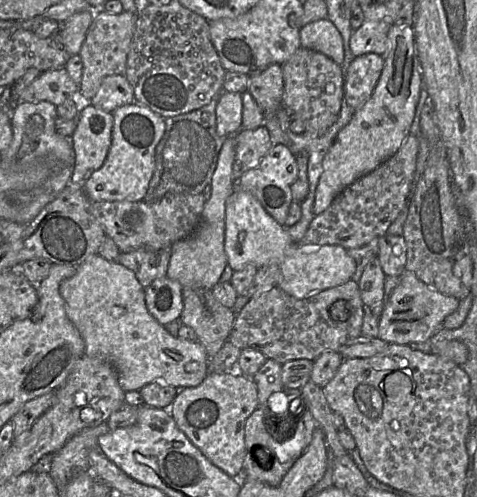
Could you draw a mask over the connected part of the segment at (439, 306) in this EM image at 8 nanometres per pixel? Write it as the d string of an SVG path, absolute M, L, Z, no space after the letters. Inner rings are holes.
M404 269L399 283L384 301L384 310L379 318L378 338L387 342L408 345L427 341L440 328L444 319L459 306L459 300L445 295L420 281L413 272Z

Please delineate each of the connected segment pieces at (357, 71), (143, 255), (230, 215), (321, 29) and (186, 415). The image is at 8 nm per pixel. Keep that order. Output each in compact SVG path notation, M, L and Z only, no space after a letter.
M375 53L355 56L345 76L344 98L353 111L372 96L384 68L384 59Z
M171 247L159 250L140 248L128 253L120 253L117 262L130 269L143 288L155 279L166 276Z
M235 181L234 192L226 200L225 217L225 252L228 265L233 271L241 271L249 264L262 267L270 261L279 261L282 277L278 286L297 299L303 299L313 293L339 286L352 278L356 271L356 263L344 247L340 245L299 246L292 241L287 227L279 224L263 208L259 200L250 192L239 188L237 182Z
M328 18L303 26L300 30L300 41L302 47L321 52L339 65L343 63L343 38Z
M231 372L210 373L200 385L179 389L169 412L179 429L216 467L240 479L246 456L246 421L257 408L258 391L252 377Z

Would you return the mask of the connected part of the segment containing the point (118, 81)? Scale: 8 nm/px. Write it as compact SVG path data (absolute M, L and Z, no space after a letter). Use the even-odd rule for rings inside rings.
M124 75L107 76L90 100L97 109L113 113L118 107L135 102L134 91Z

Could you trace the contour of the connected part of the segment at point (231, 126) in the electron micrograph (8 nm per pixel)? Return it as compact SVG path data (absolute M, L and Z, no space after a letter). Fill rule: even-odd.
M224 92L216 108L216 129L222 137L242 129L243 101L238 92Z

